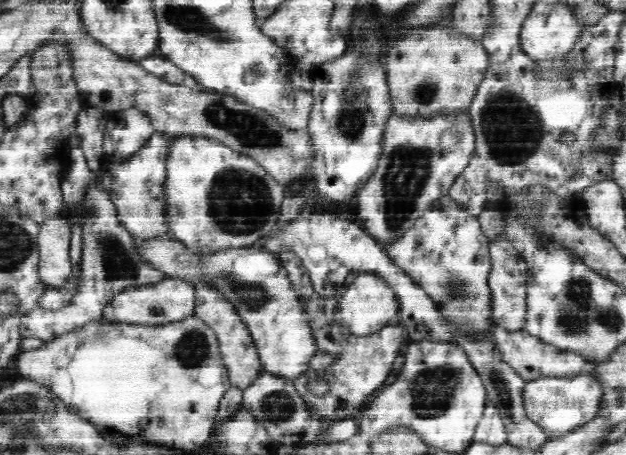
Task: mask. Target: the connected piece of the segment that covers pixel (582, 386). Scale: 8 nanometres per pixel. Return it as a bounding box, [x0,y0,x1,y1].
[522,370,604,439]

